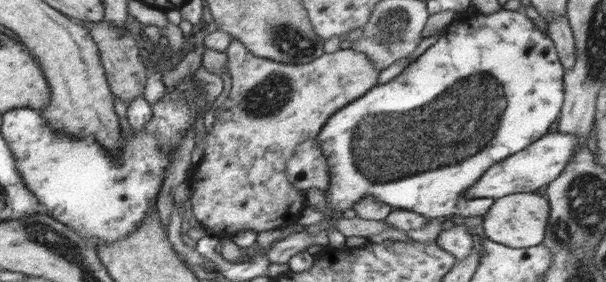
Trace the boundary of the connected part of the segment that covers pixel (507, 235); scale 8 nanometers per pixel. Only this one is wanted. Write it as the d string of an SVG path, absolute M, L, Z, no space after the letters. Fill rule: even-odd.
M512 193L493 200L482 218L478 232L484 237L512 249L528 248L540 244L544 235L544 225L550 213L548 199L530 193Z

